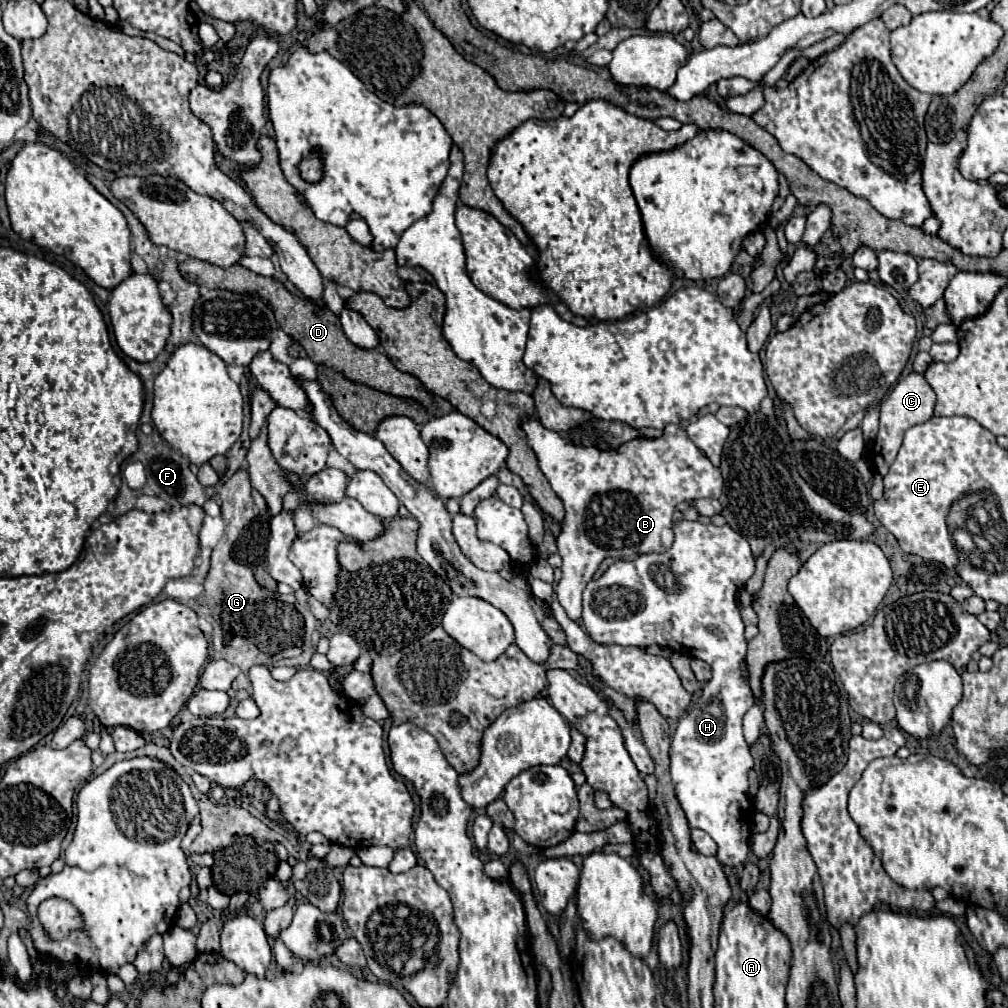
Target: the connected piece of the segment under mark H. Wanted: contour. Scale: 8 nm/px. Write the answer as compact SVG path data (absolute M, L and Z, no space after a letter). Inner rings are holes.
M681 519L673 523L675 541L663 553L645 553L633 561L615 561L601 579L591 581L583 591L583 625L593 641L601 645L647 647L661 645L687 657L697 657L711 667L711 681L705 683L697 707L691 707L679 719L670 747L670 777L675 795L683 807L687 821L695 829L703 829L717 843L717 859L723 865L737 867L747 861L751 835L751 801L747 797L747 773L753 769L751 751L743 739L743 715L755 705L751 687L743 677L741 665L747 653L745 623L737 603L737 591L755 571L755 557L749 543L729 525L713 525Z

